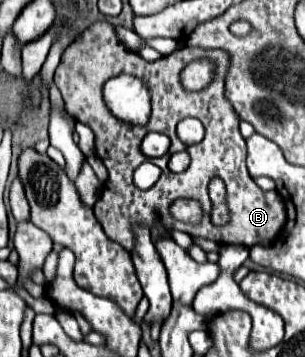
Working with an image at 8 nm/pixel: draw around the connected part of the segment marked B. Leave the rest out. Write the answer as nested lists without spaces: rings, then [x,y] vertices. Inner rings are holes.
[[[96,21],[92,27],[88,27],[78,41],[74,41],[62,55],[62,61],[56,69],[54,83],[58,85],[66,111],[70,117],[76,121],[88,125],[94,135],[96,135],[96,155],[102,159],[102,163],[108,169],[108,179],[104,183],[104,189],[100,193],[100,199],[94,205],[96,219],[100,221],[104,233],[126,247],[128,251],[134,245],[134,233],[132,227],[138,223],[146,223],[148,227],[154,225],[154,221],[160,221],[160,227],[164,231],[168,229],[180,229],[188,235],[200,235],[206,239],[212,239],[216,243],[238,243],[238,245],[256,245],[258,241],[274,241],[278,233],[282,231],[286,223],[286,209],[282,205],[282,199],[276,195],[276,191],[262,191],[254,179],[248,175],[246,169],[246,141],[240,137],[238,131],[238,115],[234,109],[230,109],[230,103],[224,97],[224,77],[228,73],[228,55],[222,49],[190,49],[190,47],[180,47],[170,55],[160,57],[158,61],[144,61],[138,53],[130,51],[124,47],[124,43],[118,39],[114,25],[108,21]],[[198,59],[206,59],[214,65],[214,77],[208,87],[200,91],[188,91],[180,83],[180,73],[182,69]],[[112,75],[136,75],[142,79],[150,91],[150,101],[152,101],[152,113],[146,125],[132,125],[126,121],[116,119],[108,107],[104,105],[102,99],[102,87]],[[186,117],[196,117],[202,121],[206,133],[204,139],[196,145],[184,145],[178,135],[176,135],[176,125],[178,121]],[[150,131],[158,131],[170,137],[170,149],[166,155],[158,159],[150,159],[142,155],[140,143],[144,135]],[[176,151],[188,151],[190,155],[190,165],[182,173],[172,173],[168,169],[168,159]],[[150,161],[162,169],[160,179],[156,181],[154,187],[148,191],[138,189],[132,183],[132,173],[134,169]],[[212,177],[218,177],[226,183],[226,201],[230,209],[230,221],[224,227],[214,227],[210,223],[210,197],[208,197],[208,183]],[[176,199],[194,199],[202,203],[202,221],[198,225],[188,225],[182,221],[176,221],[170,215],[170,205]]]

